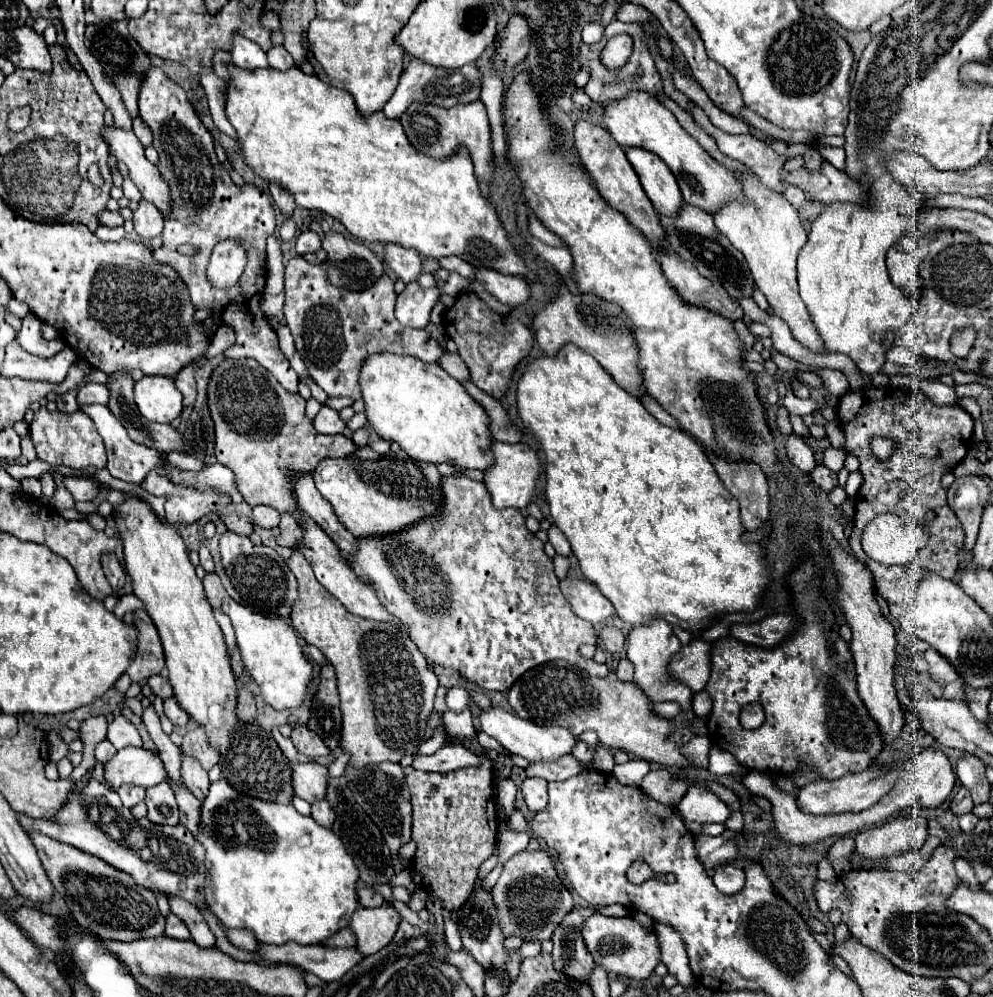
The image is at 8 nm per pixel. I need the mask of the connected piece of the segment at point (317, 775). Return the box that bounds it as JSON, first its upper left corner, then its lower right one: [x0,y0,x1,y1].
[294,763,328,803]

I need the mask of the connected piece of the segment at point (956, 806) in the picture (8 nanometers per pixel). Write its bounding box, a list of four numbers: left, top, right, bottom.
[950,787,974,817]

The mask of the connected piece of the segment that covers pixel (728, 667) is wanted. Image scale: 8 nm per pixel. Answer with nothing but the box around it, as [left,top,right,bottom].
[706,563,884,779]

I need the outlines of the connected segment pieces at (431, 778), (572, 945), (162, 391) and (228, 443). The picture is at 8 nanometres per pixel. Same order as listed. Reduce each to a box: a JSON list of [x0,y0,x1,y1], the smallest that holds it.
[[406,736,498,911],[552,907,596,981],[134,375,182,423],[208,359,356,521]]

